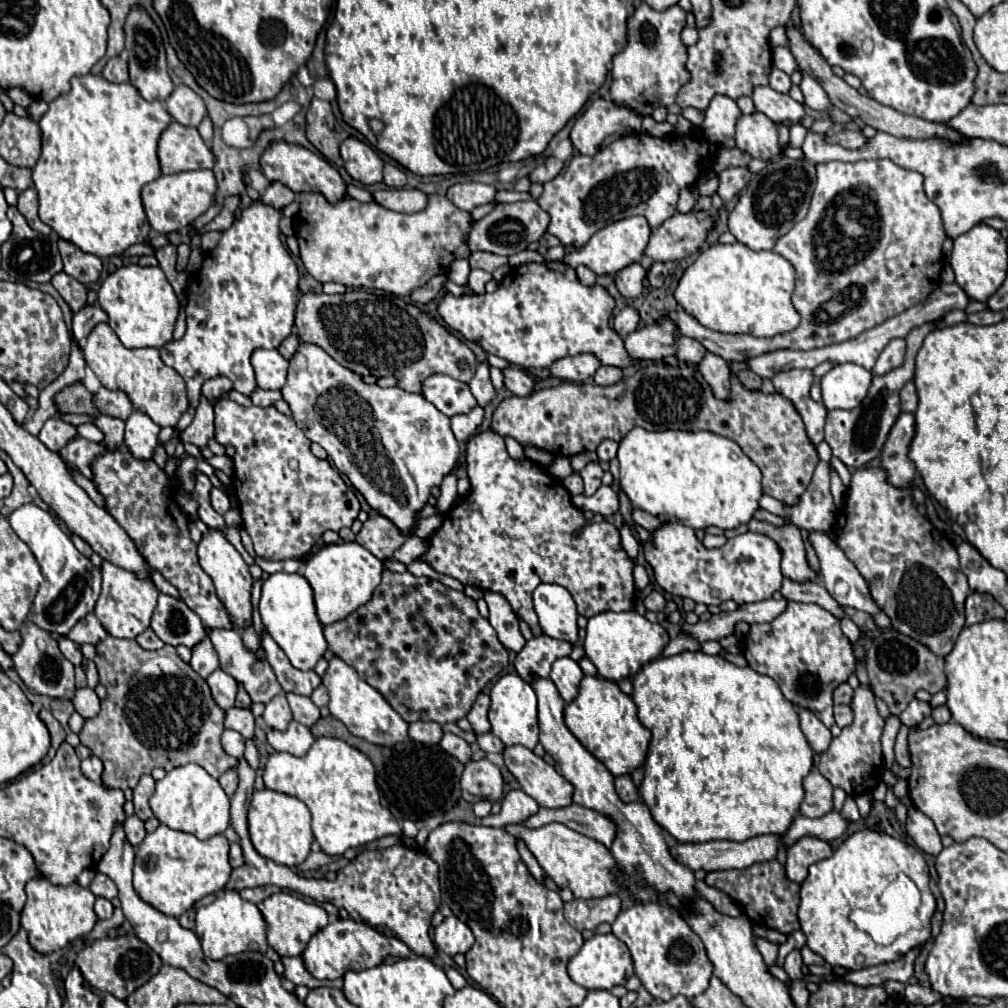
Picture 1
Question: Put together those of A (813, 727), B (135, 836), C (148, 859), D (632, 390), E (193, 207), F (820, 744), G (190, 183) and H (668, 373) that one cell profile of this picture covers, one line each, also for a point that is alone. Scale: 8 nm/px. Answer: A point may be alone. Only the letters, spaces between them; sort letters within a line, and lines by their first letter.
A F
B
C
D H
E G

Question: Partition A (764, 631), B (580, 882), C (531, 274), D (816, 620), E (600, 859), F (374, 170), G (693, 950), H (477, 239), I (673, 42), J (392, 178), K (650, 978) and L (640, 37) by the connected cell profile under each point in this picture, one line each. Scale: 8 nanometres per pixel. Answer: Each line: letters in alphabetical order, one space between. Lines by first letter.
A D
B E
C
F
G K
H
I L
J

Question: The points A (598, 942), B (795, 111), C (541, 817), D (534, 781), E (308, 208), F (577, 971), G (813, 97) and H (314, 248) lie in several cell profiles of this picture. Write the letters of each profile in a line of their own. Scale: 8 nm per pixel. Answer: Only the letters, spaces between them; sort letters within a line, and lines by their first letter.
A F
B
C
D
E H
G

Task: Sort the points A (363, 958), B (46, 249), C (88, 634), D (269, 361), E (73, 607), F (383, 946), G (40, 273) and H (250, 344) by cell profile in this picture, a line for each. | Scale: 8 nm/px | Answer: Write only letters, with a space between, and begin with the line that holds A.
A F
B G
C
D
E
H

